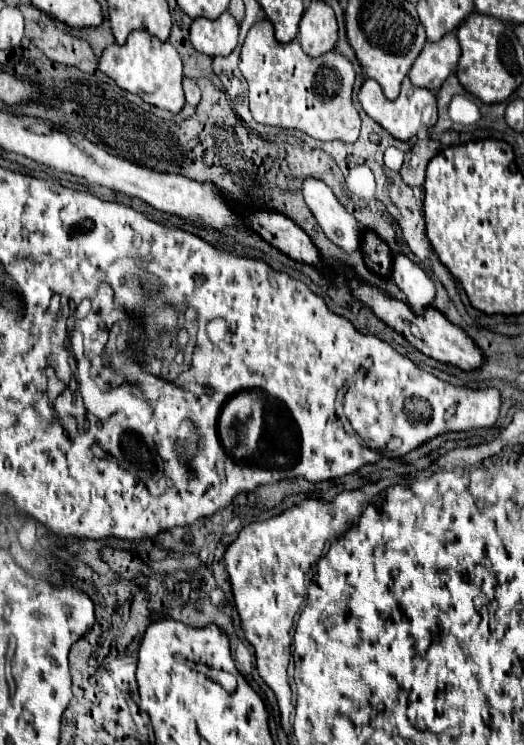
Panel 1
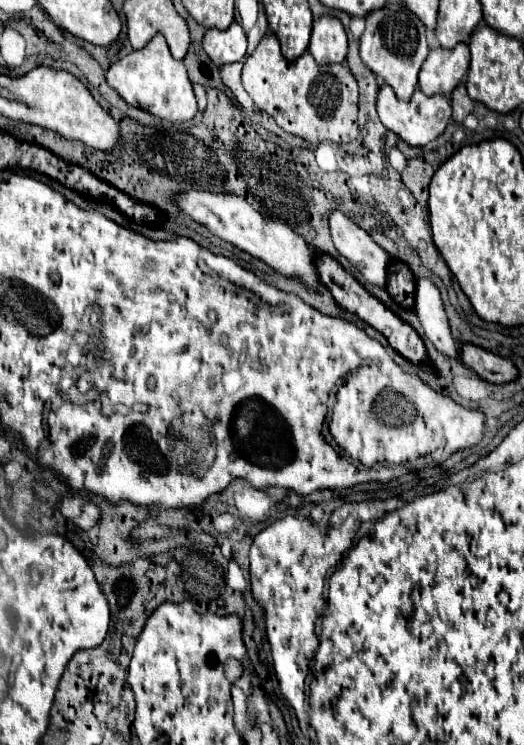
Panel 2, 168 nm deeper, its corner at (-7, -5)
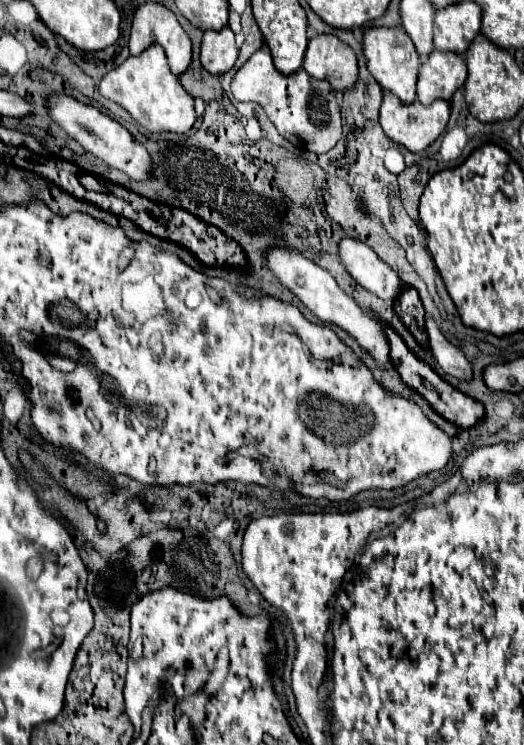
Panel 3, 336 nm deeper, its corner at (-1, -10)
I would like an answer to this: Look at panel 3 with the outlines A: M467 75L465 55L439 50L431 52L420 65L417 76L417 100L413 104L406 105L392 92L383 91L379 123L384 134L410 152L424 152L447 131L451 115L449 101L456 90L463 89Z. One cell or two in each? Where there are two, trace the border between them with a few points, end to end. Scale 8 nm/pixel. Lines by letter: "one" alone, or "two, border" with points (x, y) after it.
A: two, border (417, 100), (424, 104), (429, 104), (438, 98), (448, 101)

